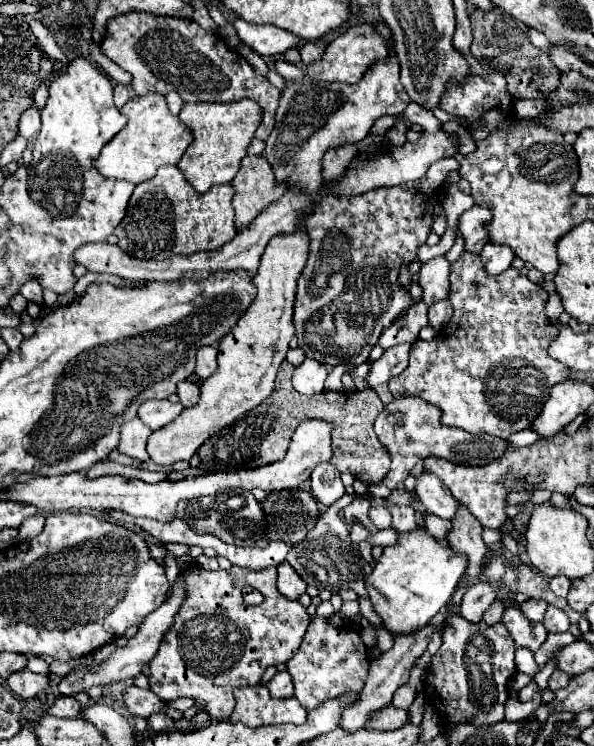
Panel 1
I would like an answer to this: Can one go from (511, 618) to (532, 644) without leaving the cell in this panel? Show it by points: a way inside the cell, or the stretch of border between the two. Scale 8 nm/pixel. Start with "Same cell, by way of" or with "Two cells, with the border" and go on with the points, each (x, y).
Same cell, by way of (524, 629)

